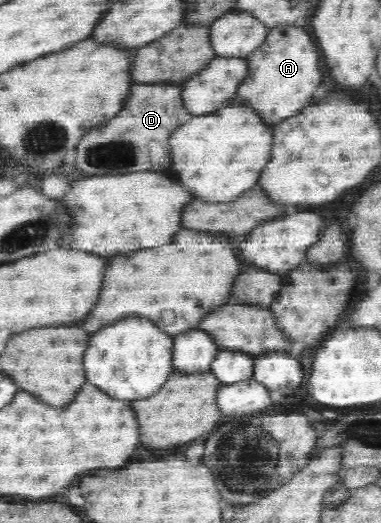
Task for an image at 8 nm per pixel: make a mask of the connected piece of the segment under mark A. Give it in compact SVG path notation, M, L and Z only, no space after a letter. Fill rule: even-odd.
M281 23L268 32L262 45L245 58L245 77L234 92L233 105L245 106L267 127L297 115L313 99L312 93L321 84L318 56L309 35L302 27Z

